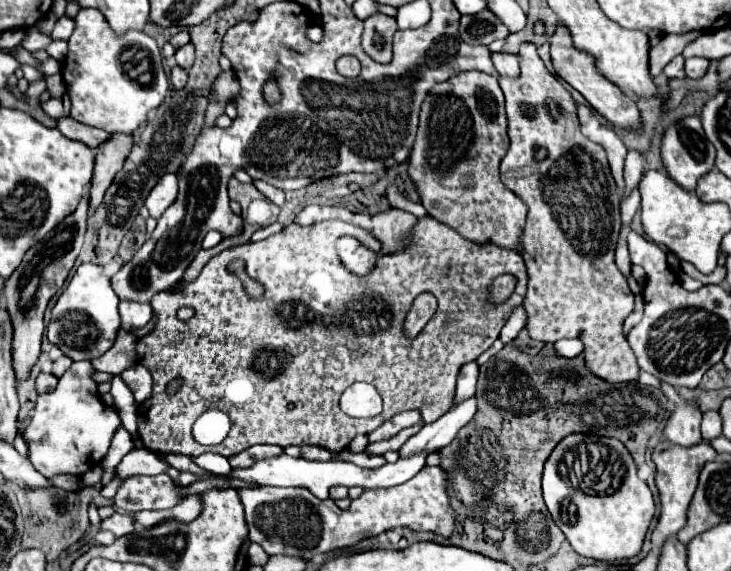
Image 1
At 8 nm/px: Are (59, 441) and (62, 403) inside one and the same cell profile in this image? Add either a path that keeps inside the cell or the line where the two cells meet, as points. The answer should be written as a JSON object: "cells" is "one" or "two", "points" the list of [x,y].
{"cells":"one","points":[[65,421]]}

